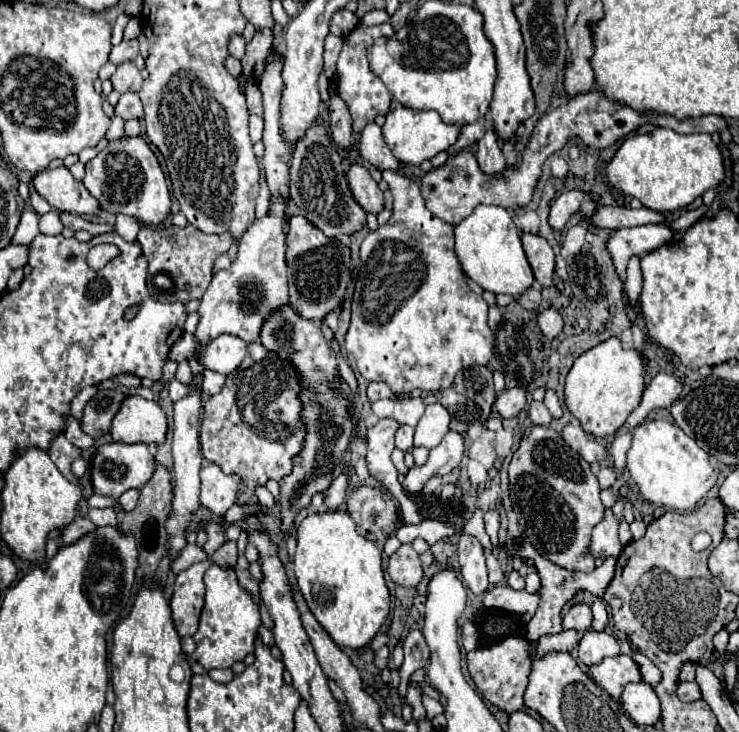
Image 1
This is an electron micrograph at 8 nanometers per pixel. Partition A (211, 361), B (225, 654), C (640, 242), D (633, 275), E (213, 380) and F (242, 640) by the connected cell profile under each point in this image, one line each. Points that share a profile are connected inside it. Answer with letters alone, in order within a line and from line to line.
A
B F
C
D
E

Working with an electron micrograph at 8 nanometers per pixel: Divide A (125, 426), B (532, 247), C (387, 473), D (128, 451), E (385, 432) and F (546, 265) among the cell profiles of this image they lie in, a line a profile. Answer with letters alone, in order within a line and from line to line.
A
B F
C E
D

